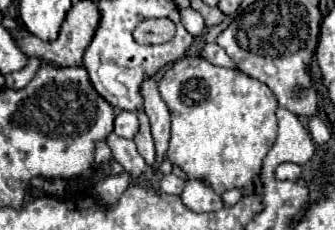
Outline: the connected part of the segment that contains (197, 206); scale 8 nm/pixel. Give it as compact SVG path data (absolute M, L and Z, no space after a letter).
M188 180L182 192L182 202L194 212L212 212L224 208L222 196L216 194L206 180Z

